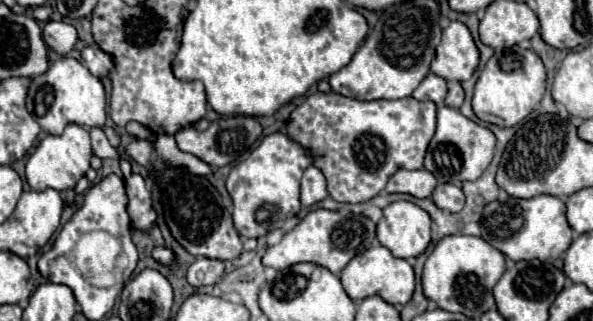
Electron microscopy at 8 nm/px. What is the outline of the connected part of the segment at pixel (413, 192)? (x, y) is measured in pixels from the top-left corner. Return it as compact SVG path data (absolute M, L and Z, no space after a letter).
M400 168L386 186L386 192L402 192L414 198L428 198L436 188L436 178L428 170L404 170Z

